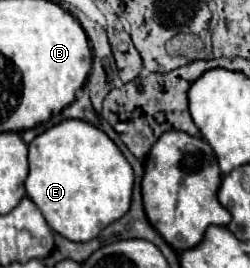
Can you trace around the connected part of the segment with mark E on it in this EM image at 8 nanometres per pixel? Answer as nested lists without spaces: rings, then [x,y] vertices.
[[[65,119],[29,143],[27,197],[41,209],[49,227],[71,241],[89,241],[123,217],[131,205],[133,169],[117,145],[81,119]]]

